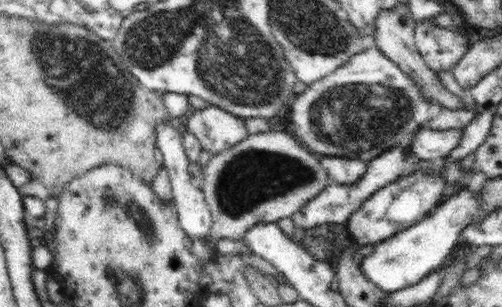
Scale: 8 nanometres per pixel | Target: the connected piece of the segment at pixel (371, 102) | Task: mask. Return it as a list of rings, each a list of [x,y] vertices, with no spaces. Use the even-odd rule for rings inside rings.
[[[372,45],[323,79],[310,83],[302,93],[296,95],[288,109],[287,129],[315,155],[329,154],[368,161],[393,145],[404,145],[415,131],[426,126],[429,107],[431,102],[421,94],[411,76]]]

